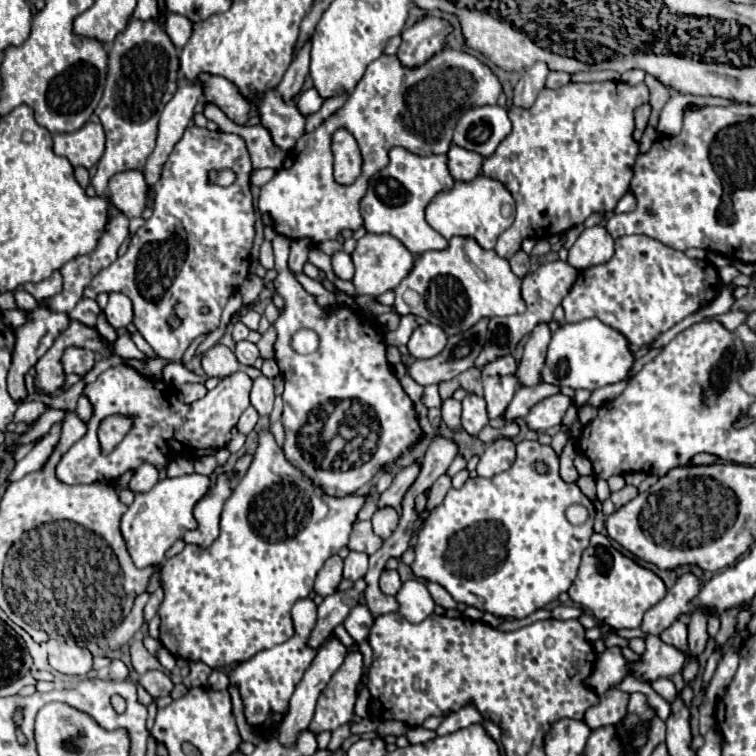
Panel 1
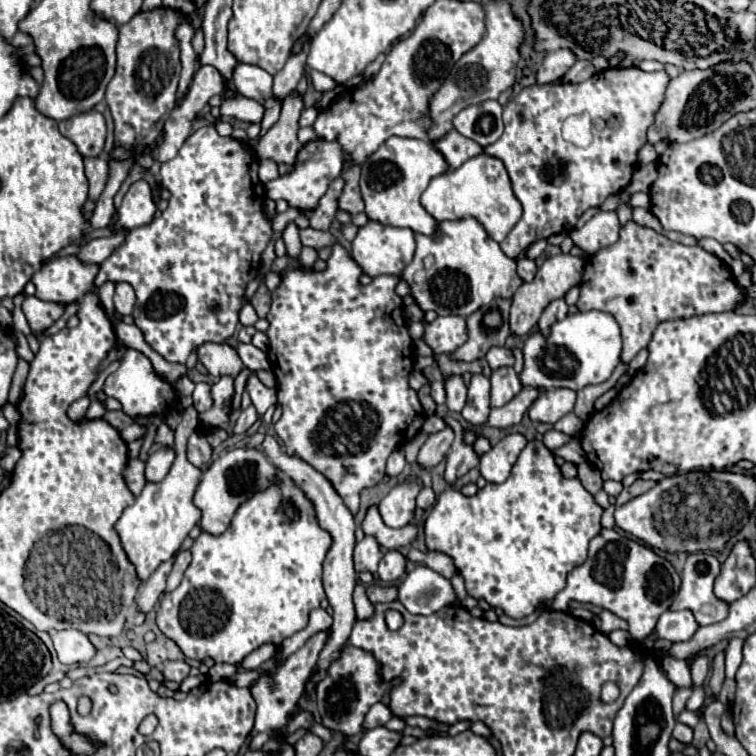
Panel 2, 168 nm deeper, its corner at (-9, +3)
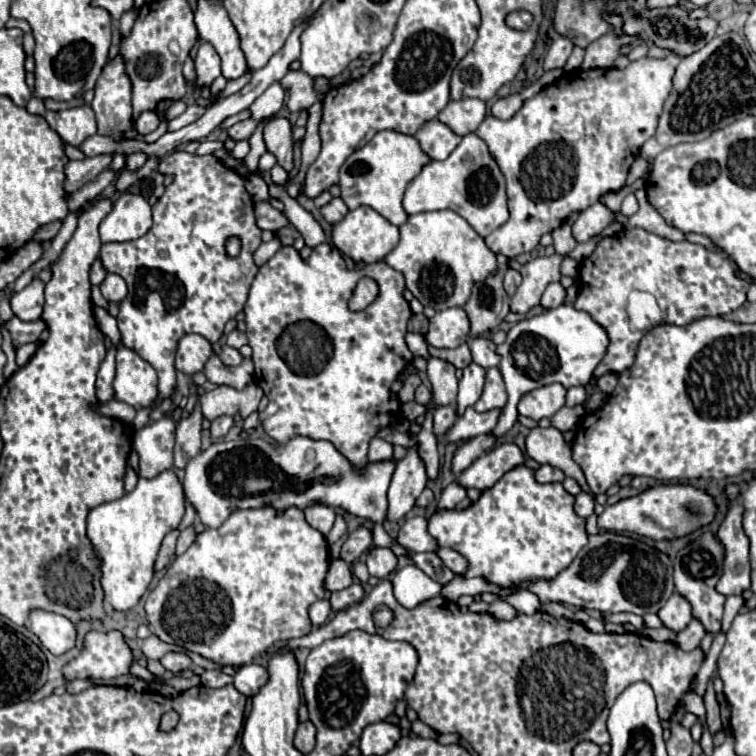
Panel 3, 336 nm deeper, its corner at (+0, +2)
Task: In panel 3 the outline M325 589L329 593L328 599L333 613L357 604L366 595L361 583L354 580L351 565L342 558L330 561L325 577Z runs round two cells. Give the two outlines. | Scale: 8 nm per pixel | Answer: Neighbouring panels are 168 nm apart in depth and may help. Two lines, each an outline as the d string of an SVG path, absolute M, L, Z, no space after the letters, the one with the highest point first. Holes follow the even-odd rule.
M336 558L330 561L330 566L325 577L325 589L328 593L348 588L354 583L351 565L346 563L342 558Z
M355 581L344 590L329 592L328 599L330 599L331 610L335 613L336 611L347 608L351 604L357 604L365 595L366 593L361 583Z

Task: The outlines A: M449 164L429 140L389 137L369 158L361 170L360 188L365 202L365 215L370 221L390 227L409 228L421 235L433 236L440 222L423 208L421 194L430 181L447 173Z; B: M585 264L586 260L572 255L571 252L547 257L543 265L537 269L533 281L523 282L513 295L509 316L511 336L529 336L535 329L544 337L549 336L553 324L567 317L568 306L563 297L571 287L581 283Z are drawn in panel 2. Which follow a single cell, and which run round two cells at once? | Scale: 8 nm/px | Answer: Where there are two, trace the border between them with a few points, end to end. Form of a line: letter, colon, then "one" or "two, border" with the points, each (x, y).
A: one
B: two, border (562, 298), (556, 298), (544, 309), (538, 318), (536, 329)

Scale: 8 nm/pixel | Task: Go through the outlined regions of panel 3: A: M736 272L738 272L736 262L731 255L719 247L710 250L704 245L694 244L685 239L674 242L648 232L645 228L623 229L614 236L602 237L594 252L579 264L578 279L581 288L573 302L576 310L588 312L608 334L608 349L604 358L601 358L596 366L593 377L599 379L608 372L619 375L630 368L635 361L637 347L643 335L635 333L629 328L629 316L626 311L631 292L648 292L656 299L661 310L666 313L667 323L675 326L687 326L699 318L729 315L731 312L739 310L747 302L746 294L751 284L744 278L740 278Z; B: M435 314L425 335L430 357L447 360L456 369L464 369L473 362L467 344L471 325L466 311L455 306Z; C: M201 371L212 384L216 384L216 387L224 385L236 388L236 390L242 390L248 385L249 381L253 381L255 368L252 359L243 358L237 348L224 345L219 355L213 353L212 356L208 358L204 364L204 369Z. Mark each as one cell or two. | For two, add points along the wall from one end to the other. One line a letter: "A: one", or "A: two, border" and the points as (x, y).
A: one
B: two, border (466, 343), (461, 343), (451, 348), (428, 345)
C: two, border (219, 355), (219, 359), (223, 363), (233, 366), (238, 365), (243, 358)

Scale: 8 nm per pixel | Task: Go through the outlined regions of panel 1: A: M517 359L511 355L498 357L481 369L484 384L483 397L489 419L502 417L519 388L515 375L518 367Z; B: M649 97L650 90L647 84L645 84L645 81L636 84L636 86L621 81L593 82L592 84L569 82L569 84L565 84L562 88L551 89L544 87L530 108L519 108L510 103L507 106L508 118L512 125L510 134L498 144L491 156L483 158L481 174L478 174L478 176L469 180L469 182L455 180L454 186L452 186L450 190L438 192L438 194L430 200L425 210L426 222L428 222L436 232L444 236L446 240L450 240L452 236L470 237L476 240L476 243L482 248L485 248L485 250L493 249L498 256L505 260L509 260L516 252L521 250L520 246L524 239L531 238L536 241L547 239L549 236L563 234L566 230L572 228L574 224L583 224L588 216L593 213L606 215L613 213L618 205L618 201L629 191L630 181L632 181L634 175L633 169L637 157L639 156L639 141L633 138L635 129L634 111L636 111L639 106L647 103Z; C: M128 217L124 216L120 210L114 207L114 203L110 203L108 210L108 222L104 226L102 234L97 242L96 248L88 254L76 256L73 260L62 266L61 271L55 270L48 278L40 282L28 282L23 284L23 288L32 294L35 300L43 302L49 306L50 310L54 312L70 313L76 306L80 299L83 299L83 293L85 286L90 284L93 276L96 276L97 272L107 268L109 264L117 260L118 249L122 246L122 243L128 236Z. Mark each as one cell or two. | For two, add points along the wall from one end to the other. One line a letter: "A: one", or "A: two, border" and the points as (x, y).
A: two, border (483, 375), (499, 375), (514, 375)
B: two, border (482, 173), (500, 180), (514, 200), (515, 214), (513, 221), (497, 237), (494, 248)
C: two, border (61, 271), (62, 288), (42, 301)

